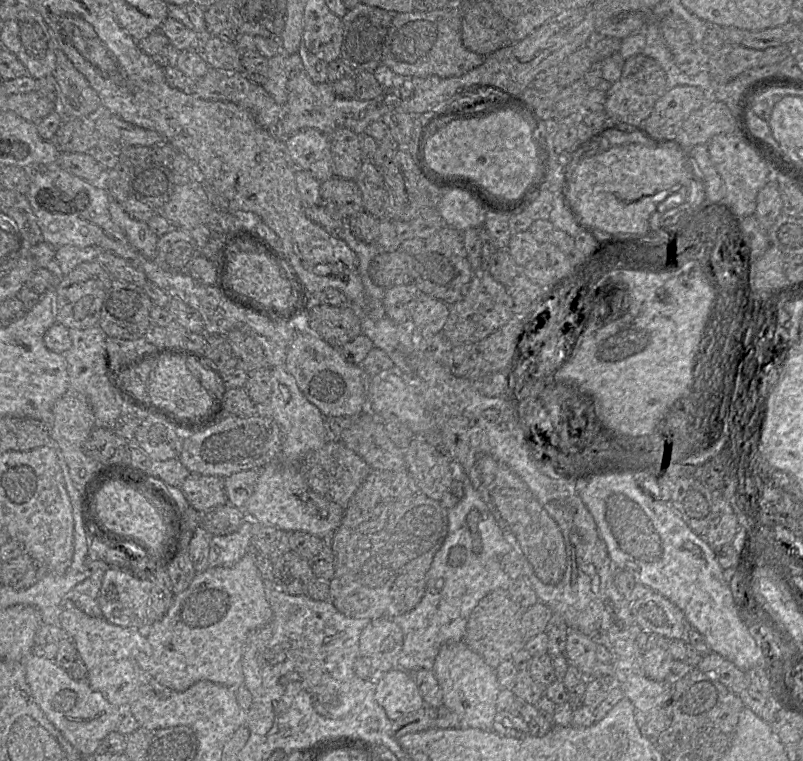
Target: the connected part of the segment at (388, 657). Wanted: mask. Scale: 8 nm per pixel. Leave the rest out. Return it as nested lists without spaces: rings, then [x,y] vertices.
[[[391,618],[372,620],[361,632],[359,656],[368,660],[375,672],[387,672],[396,666],[403,634]]]

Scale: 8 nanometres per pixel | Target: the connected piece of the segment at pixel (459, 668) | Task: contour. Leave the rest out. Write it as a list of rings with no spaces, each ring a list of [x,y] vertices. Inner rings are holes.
[[[463,641],[444,644],[434,661],[432,672],[443,694],[443,705],[457,716],[458,727],[492,730],[497,714],[496,700],[501,690],[495,669],[490,667]]]

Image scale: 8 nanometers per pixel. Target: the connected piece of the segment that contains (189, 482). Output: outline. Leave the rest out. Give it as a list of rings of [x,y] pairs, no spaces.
[[[189,474],[180,486],[189,505],[204,514],[228,503],[224,478]]]

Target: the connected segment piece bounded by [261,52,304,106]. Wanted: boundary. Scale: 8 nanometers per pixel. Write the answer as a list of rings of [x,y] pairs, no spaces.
[[[279,52],[269,59],[268,78],[261,86],[279,105],[284,106],[288,99],[287,82],[301,70],[304,67],[297,53]]]

